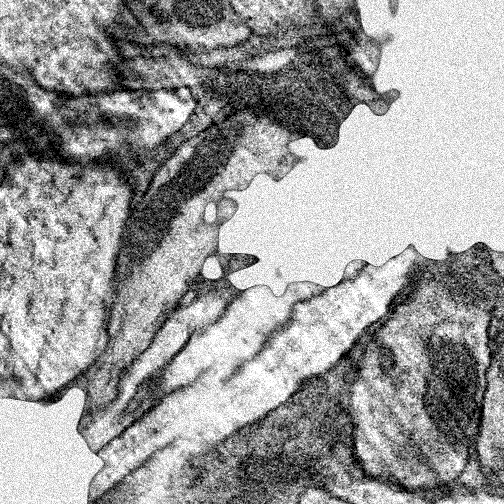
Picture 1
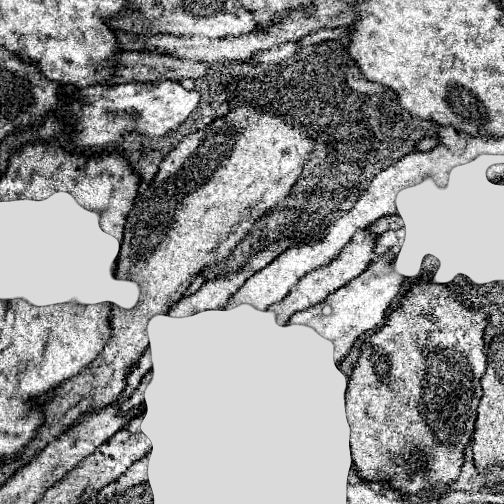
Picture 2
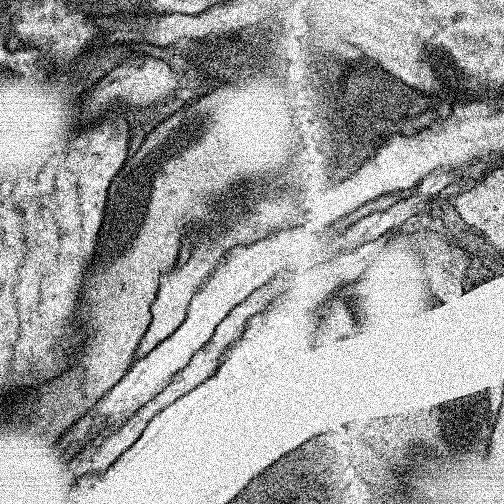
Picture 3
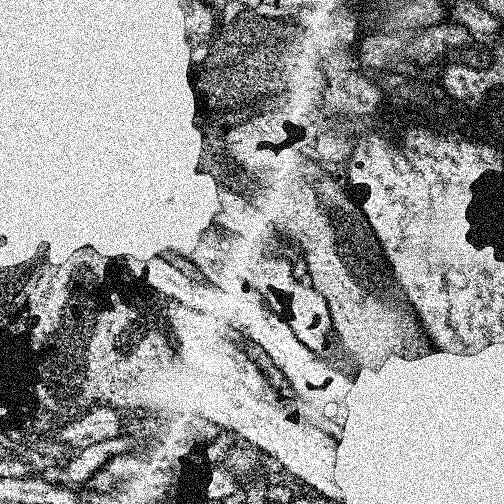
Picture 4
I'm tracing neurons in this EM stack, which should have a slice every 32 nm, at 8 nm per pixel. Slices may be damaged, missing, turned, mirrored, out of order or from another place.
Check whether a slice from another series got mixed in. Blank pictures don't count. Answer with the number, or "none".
none

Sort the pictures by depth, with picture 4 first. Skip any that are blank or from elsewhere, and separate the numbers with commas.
4, 3, 2, 1

